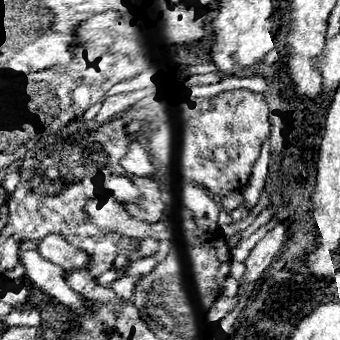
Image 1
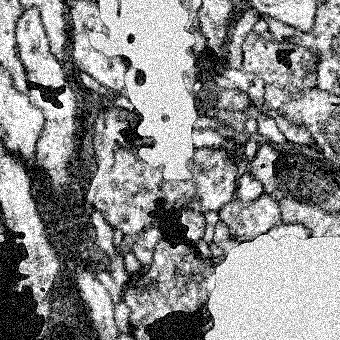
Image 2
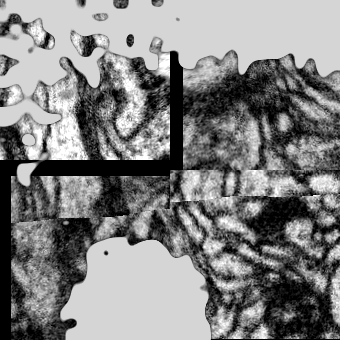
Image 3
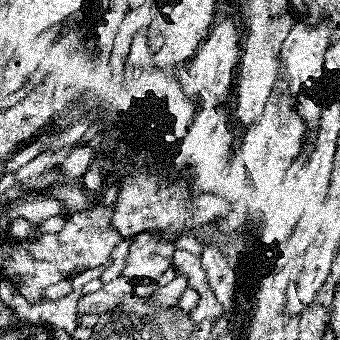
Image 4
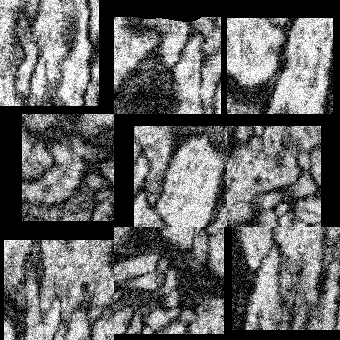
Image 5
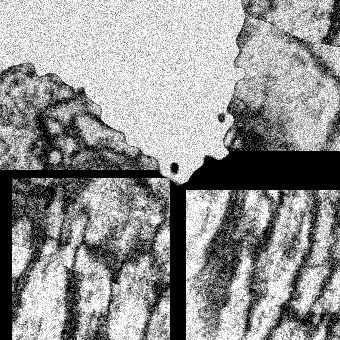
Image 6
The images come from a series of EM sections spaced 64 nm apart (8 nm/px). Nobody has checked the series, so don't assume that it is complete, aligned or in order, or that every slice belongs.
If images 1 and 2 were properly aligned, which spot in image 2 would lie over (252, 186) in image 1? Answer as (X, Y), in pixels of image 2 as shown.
(99, 225)

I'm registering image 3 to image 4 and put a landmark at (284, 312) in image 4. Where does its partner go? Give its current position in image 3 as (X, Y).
(33, 275)

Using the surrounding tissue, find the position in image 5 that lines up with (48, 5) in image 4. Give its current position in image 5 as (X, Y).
(124, 46)

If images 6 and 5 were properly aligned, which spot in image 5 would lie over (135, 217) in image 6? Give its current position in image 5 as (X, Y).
(95, 310)

